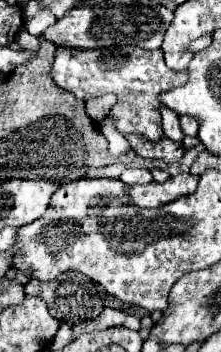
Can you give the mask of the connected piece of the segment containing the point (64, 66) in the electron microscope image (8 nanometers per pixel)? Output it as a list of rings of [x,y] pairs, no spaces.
[[[60,47],[56,51],[56,59],[52,65],[52,77],[58,87],[74,93],[78,99],[86,101],[90,97],[98,97],[104,93],[114,93],[118,103],[112,107],[110,117],[116,119],[118,131],[140,133],[152,141],[160,139],[162,123],[160,123],[160,101],[158,93],[180,87],[188,81],[186,71],[168,69],[164,63],[164,55],[160,49],[148,51],[140,47],[110,47],[110,49],[68,49]]]

